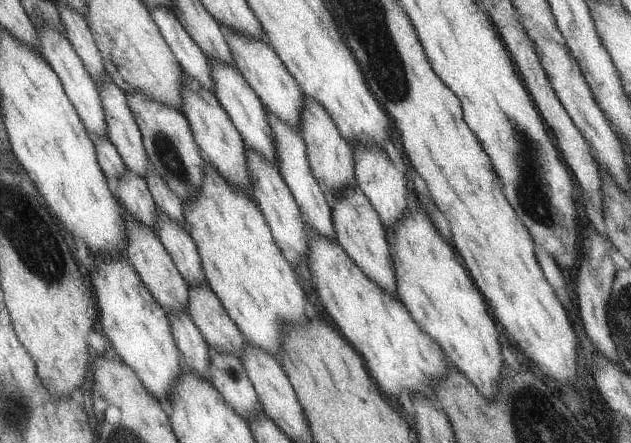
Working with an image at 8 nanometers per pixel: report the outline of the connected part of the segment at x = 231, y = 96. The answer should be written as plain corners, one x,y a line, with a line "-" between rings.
212,59
208,60
211,79
213,80
213,93
218,98
218,102
220,102
222,108
228,113
236,130
241,134
244,144
253,148
260,156
265,157
267,161
277,166
275,142
262,101
235,65
213,61

